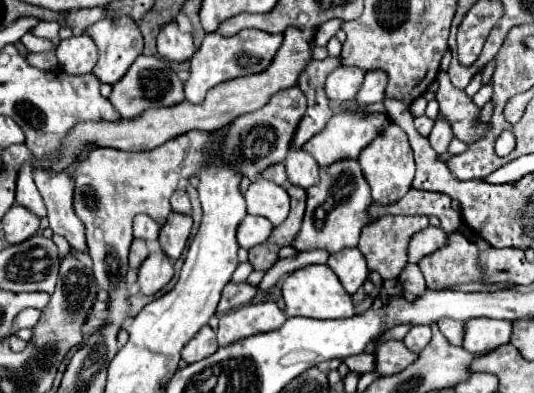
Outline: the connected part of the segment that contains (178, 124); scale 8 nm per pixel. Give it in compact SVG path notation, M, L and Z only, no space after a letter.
M287 28L283 32L283 44L275 54L273 64L269 64L269 68L265 68L265 72L241 76L241 78L229 80L229 82L221 82L219 86L215 86L207 92L203 104L191 104L191 102L183 100L171 108L147 110L145 114L141 114L139 118L133 118L133 120L77 124L73 128L73 132L69 132L67 140L63 142L63 148L59 150L57 156L53 156L53 162L49 162L49 166L55 170L63 170L81 152L81 144L85 144L85 142L95 142L101 148L109 146L109 148L119 148L119 150L141 152L141 150L153 150L153 148L165 144L167 140L175 138L179 134L185 134L189 130L207 130L207 132L219 130L225 124L229 124L231 120L235 120L237 116L259 110L277 92L297 86L297 76L301 76L301 72L305 70L305 64L309 64L309 62L313 62L313 44L309 40L305 40L301 30Z

